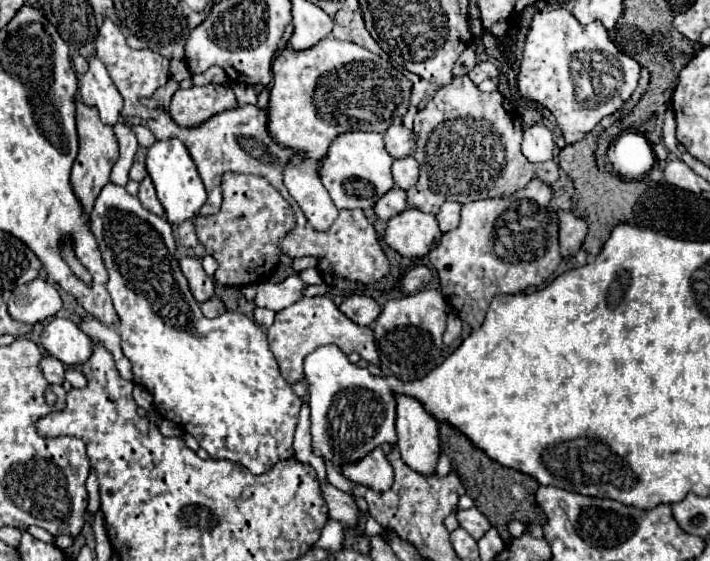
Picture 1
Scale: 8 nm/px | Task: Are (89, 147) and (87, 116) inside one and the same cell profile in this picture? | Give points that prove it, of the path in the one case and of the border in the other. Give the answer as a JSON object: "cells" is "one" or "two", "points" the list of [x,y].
{"cells":"one","points":[[97,144]]}

